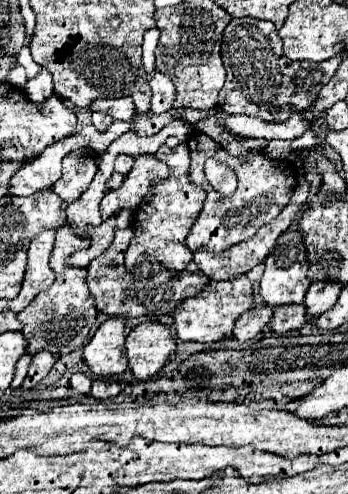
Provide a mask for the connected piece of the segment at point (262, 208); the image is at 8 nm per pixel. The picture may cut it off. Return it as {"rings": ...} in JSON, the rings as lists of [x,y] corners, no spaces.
{"rings":[[[193,133],[189,137],[191,165],[203,167],[203,163],[209,157],[219,157],[219,159],[225,157],[227,165],[233,167],[237,177],[239,177],[239,187],[231,197],[222,197],[207,183],[205,173],[203,173],[201,181],[193,181],[199,187],[205,187],[205,191],[207,191],[203,211],[197,217],[197,221],[191,227],[191,233],[187,237],[187,245],[191,247],[193,253],[199,249],[207,249],[209,253],[217,253],[217,251],[221,253],[221,251],[253,237],[261,225],[269,223],[271,219],[275,219],[281,213],[281,209],[289,203],[293,189],[297,187],[297,173],[295,173],[293,163],[289,163],[289,161],[273,161],[263,153],[253,153],[251,159],[237,159],[237,157],[231,157],[229,153],[225,155],[225,153],[219,153],[215,149],[217,149],[217,145],[211,137],[207,137],[203,133]]]}

